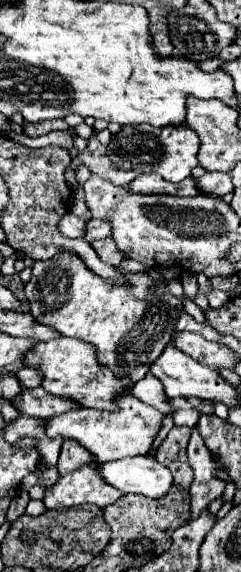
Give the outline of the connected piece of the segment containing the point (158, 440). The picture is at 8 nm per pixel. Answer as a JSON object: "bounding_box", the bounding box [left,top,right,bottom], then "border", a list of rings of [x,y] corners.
{"bounding_box":[150,415,174,458],"border":[[[165,415],[165,416],[166,417],[163,419],[162,422],[163,425],[153,443],[153,452],[150,454],[151,458],[155,457],[158,447],[166,438],[171,428],[174,427],[173,417],[171,415]]]}

